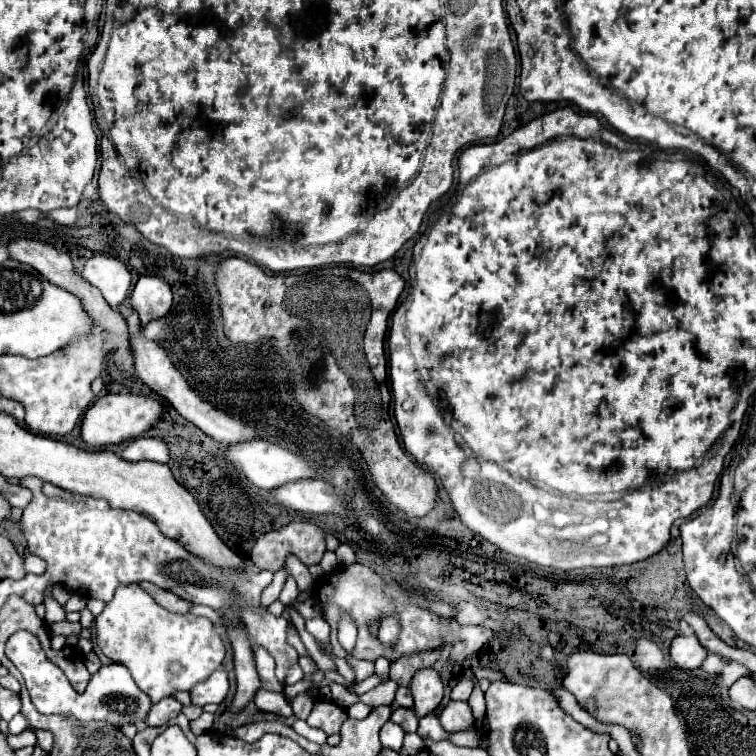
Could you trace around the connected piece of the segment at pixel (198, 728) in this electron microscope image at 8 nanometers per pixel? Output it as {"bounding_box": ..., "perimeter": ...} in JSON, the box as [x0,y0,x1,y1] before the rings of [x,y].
{"bounding_box":[190,712,214,734],"perimeter":[[[202,712],[202,716],[200,716],[200,718],[196,718],[196,720],[192,720],[192,722],[190,722],[190,728],[192,728],[192,732],[194,732],[194,734],[204,734],[204,732],[208,732],[208,730],[210,730],[212,722],[214,722],[214,714]]]}

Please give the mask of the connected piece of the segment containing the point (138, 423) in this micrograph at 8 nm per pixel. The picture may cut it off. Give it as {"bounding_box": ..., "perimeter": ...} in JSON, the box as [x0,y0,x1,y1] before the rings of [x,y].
{"bounding_box":[80,394,162,446],"perimeter":[[[106,394],[100,400],[96,400],[80,426],[80,438],[90,446],[108,446],[108,444],[122,444],[130,438],[140,436],[148,428],[152,428],[162,416],[162,404],[154,400],[152,396],[140,396],[140,394]]]}

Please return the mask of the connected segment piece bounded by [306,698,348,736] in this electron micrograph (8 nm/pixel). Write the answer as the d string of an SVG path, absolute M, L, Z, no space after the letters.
M318 698L310 716L306 718L306 722L314 728L324 730L330 736L330 734L340 732L340 726L344 724L346 718L348 718L348 714L342 708L338 708L334 702L326 702L326 700Z

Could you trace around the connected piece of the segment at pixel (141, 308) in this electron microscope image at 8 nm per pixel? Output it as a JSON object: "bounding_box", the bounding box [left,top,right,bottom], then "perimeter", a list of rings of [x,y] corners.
{"bounding_box":[130,276,172,324],"perimeter":[[[140,276],[130,294],[130,306],[142,324],[164,316],[172,306],[170,284],[160,276]]]}

